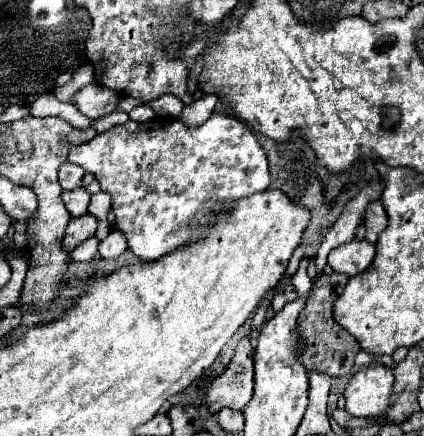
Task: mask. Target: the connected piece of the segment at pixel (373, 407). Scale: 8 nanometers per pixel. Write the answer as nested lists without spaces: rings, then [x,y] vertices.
[[[368,366],[358,370],[344,390],[346,410],[352,416],[384,416],[392,402],[394,378],[386,366]]]

